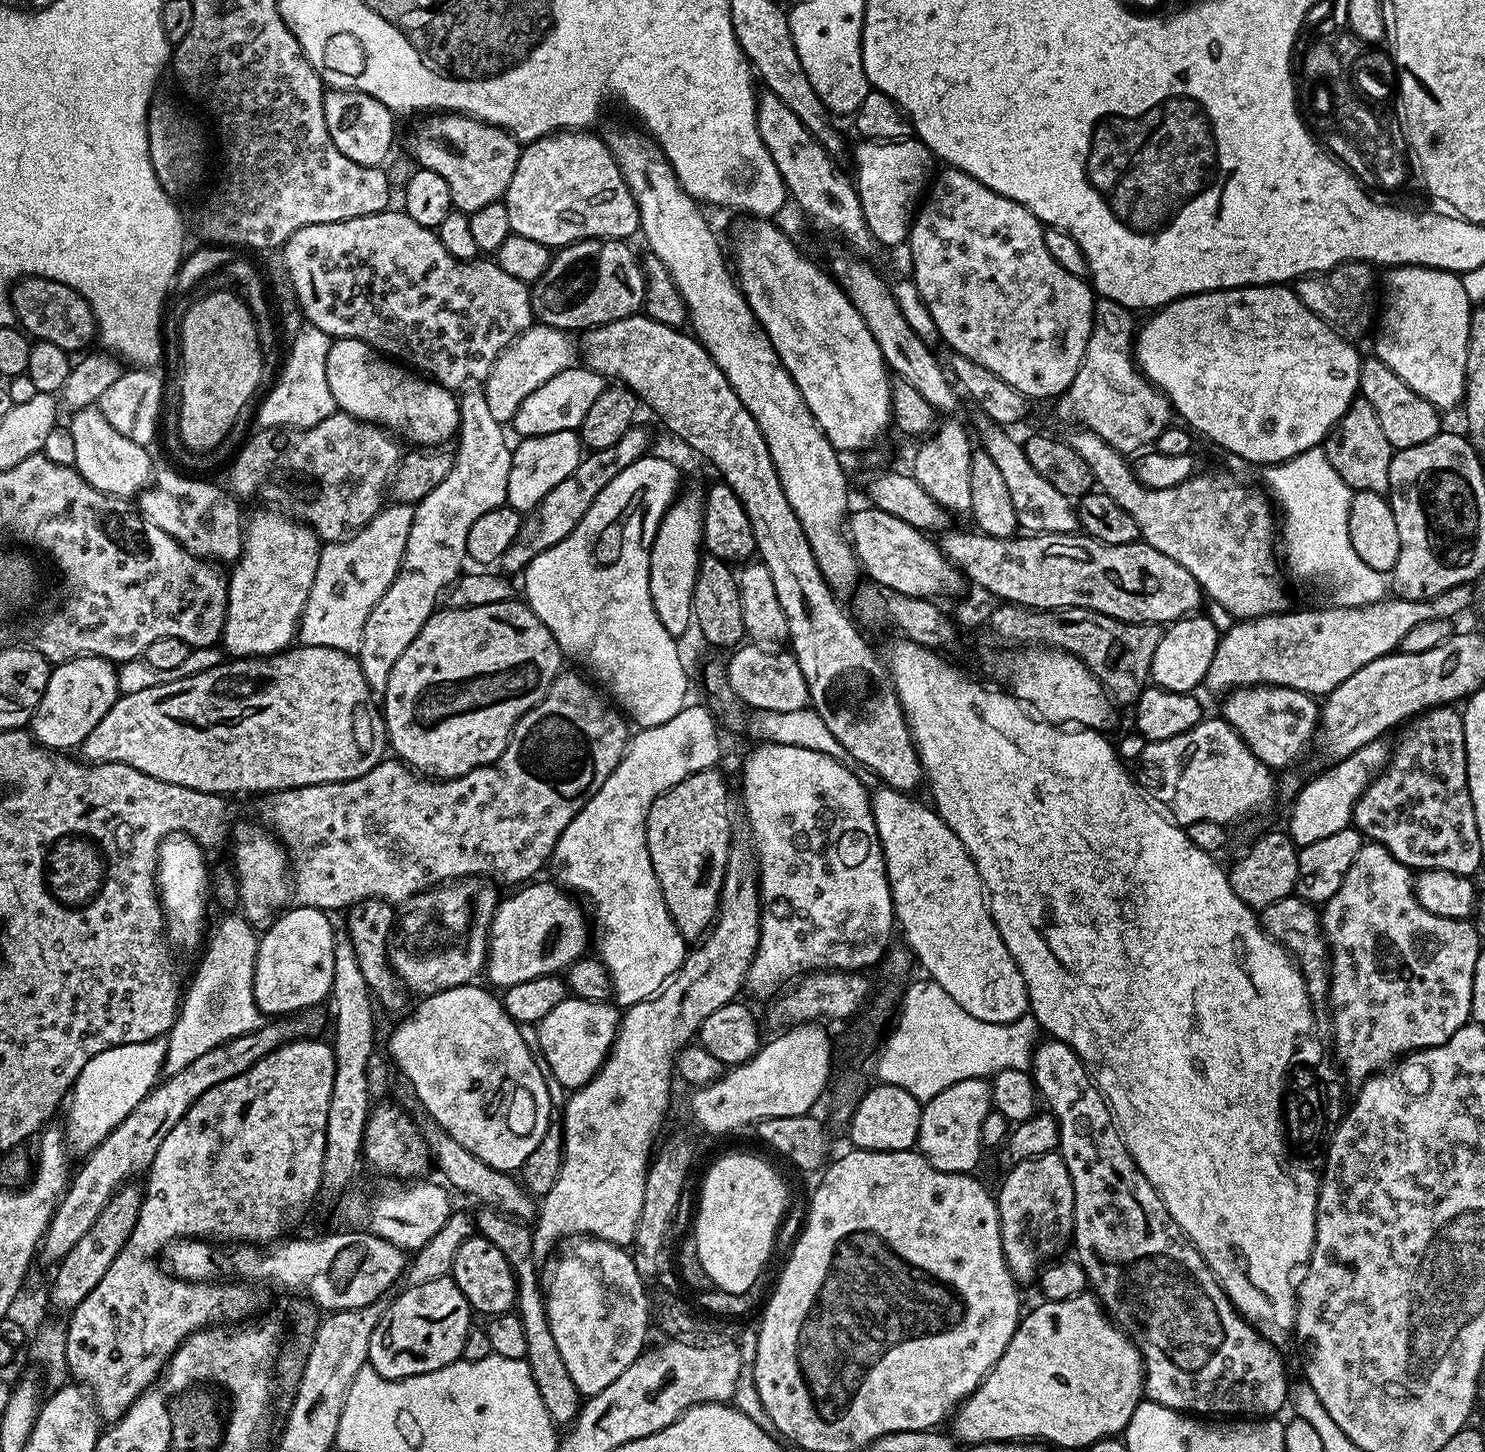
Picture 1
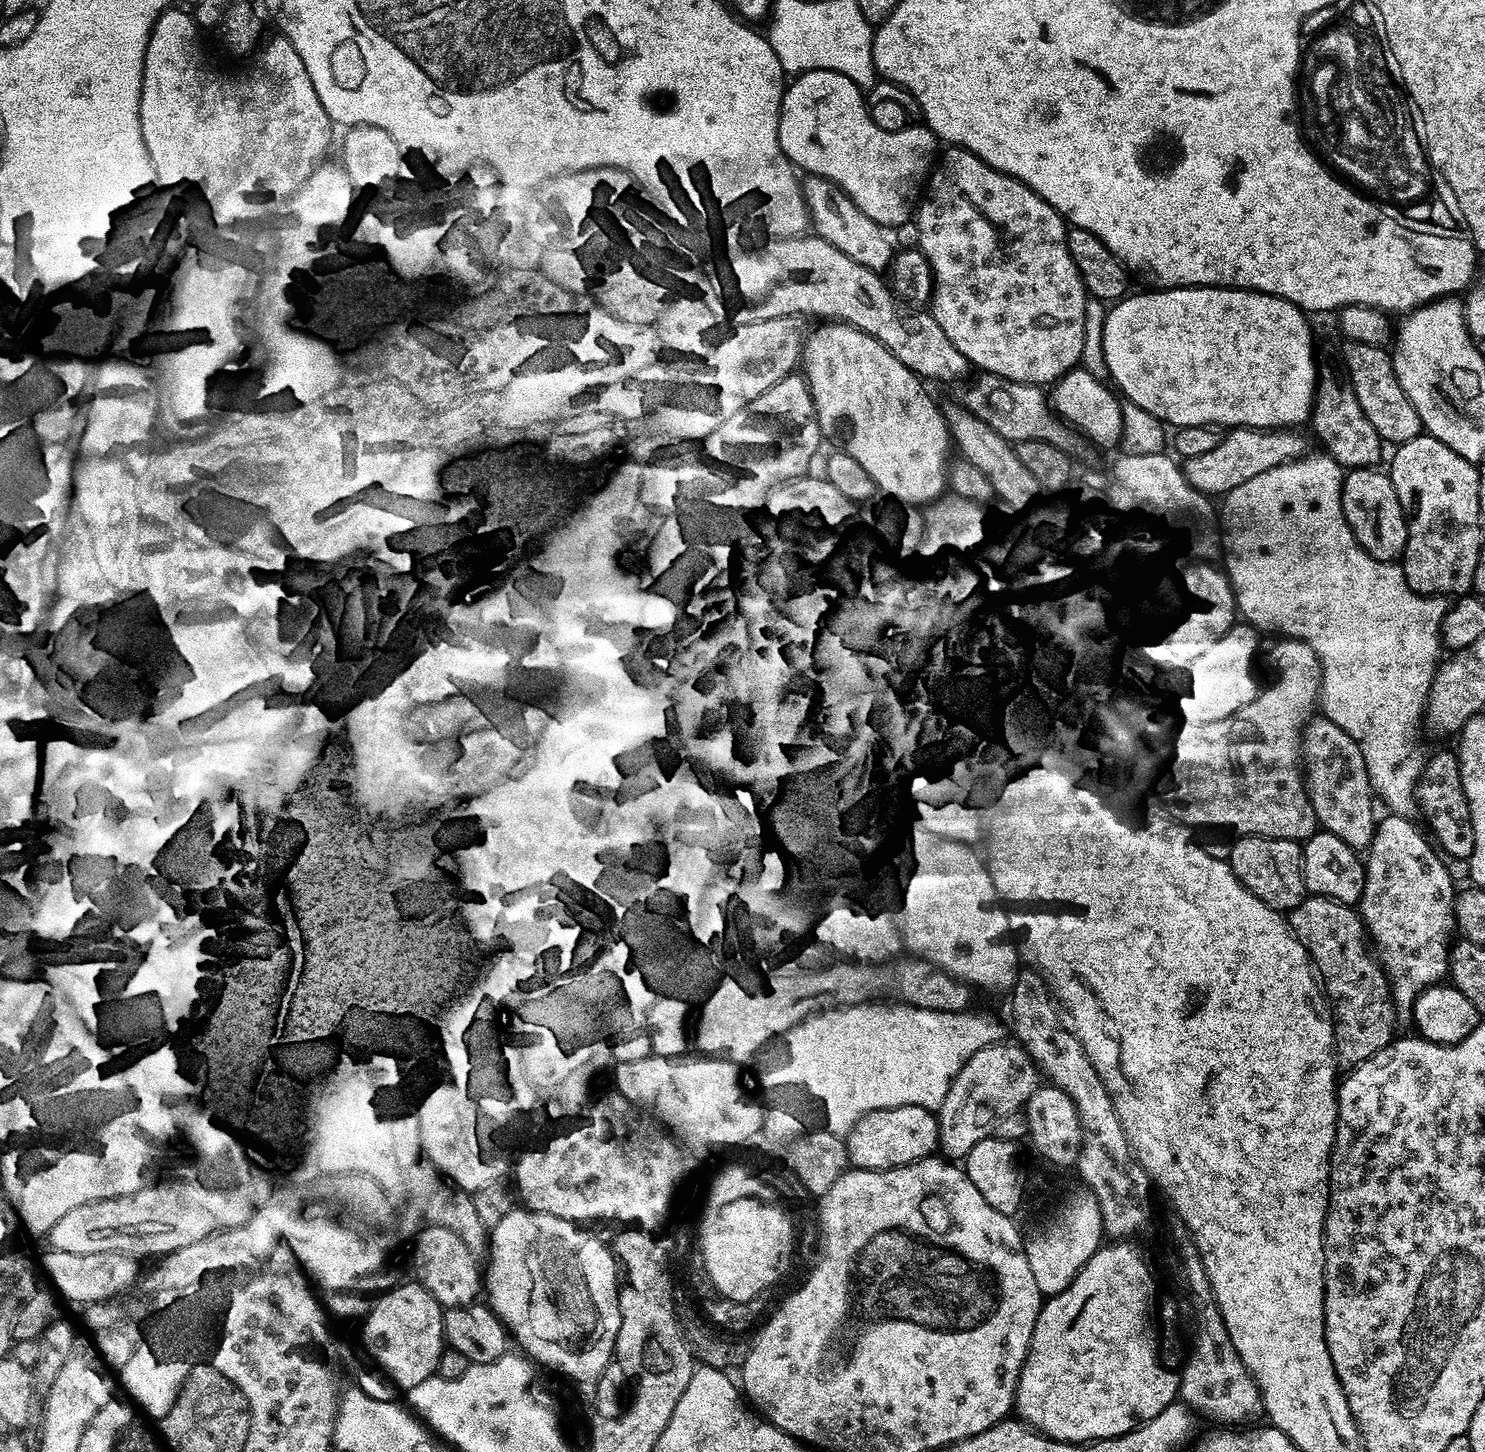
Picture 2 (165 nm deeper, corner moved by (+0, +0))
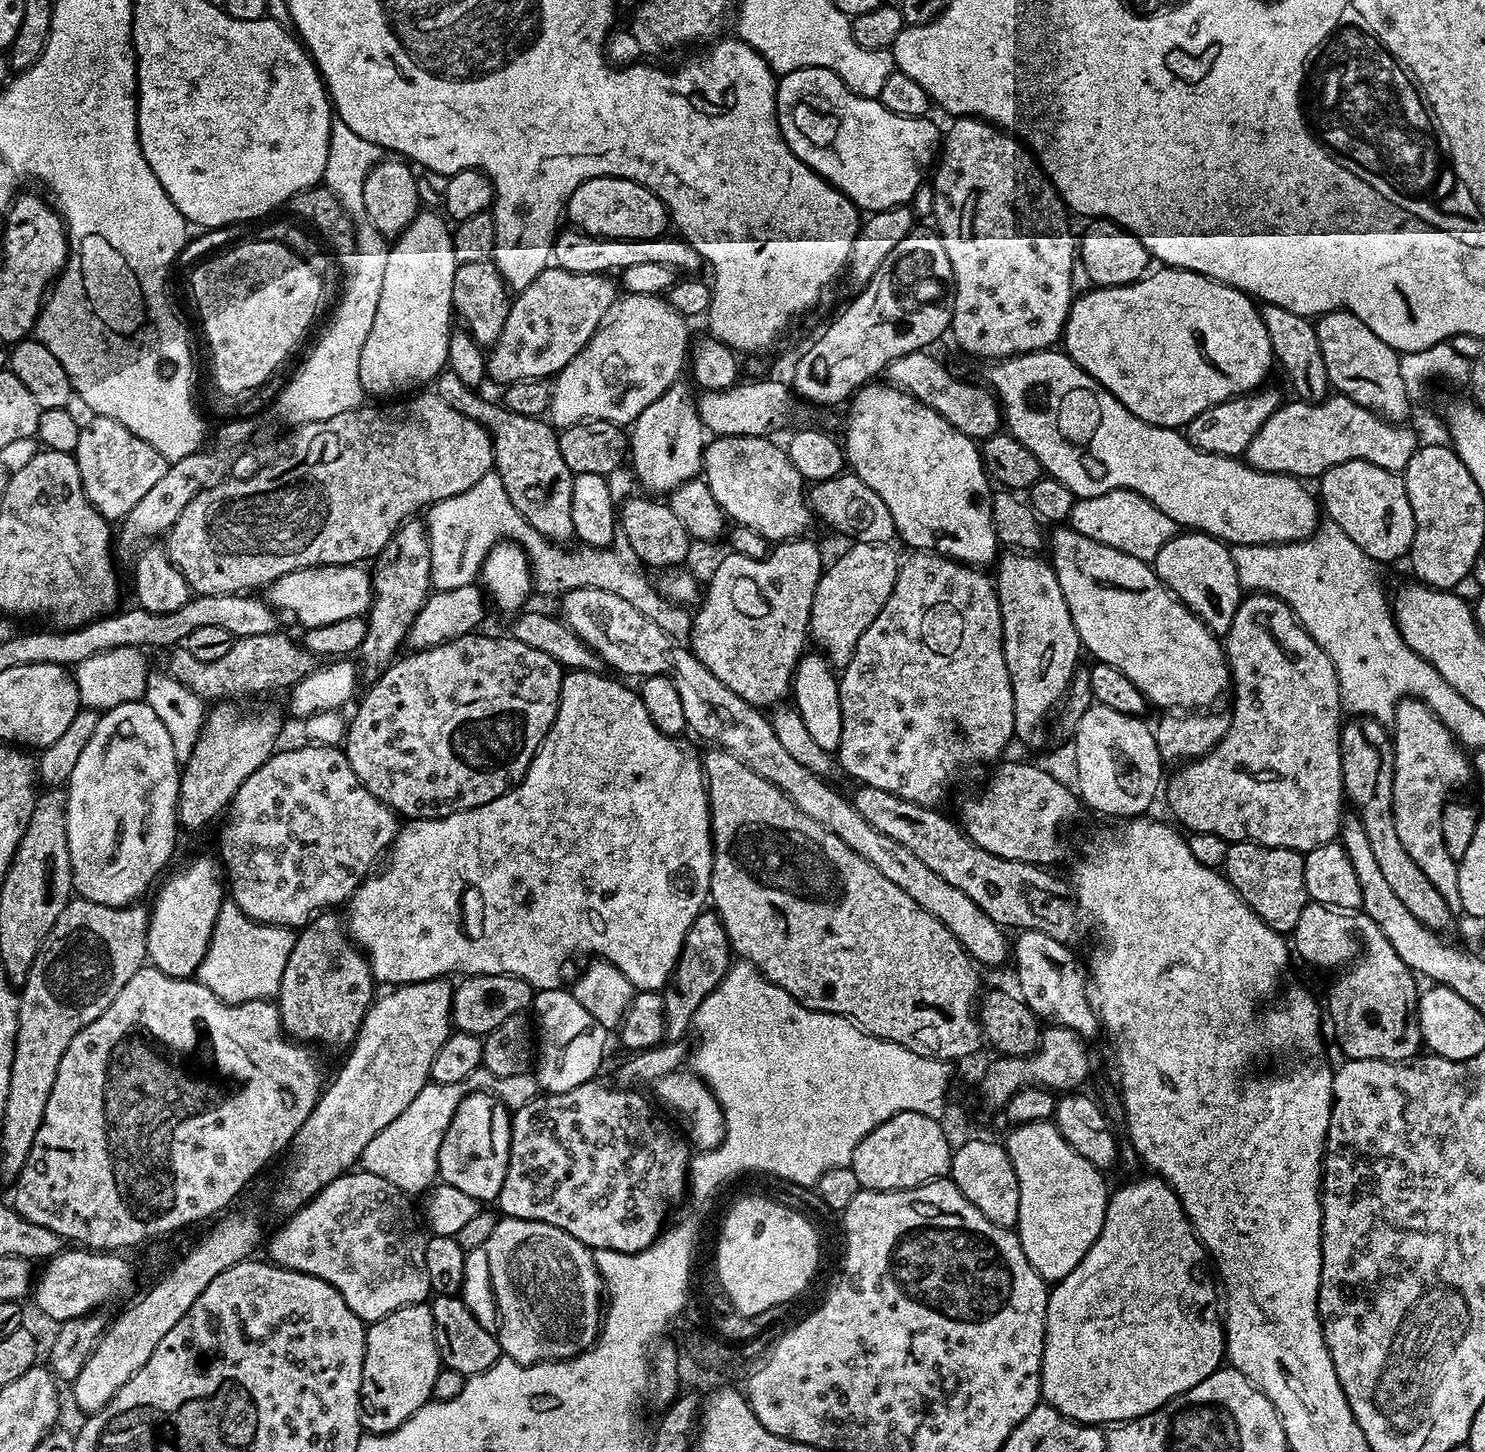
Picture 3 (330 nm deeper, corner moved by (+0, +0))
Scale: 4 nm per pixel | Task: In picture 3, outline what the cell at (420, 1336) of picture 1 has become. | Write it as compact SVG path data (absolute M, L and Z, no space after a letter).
M427 1303L406 1305L389 1316L369 1323L366 1354L362 1362L360 1426L365 1433L392 1432L432 1400L434 1378L438 1378L440 1355L434 1338L434 1318Z

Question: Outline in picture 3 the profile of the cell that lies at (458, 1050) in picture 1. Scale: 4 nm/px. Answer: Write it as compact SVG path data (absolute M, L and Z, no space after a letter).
M484 1090L469 1091L442 1138L442 1146L438 1150L439 1179L470 1194L471 1198L479 1202L495 1201L506 1178L511 1137L510 1109L502 1103L499 1096Z

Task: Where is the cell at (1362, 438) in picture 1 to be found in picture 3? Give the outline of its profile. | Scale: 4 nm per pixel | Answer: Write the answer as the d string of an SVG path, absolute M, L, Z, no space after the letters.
M1264 304L1260 317L1270 334L1273 357L1284 367L1288 380L1297 397L1309 402L1319 402L1329 395L1330 385L1326 374L1326 362L1322 362L1322 346L1318 342L1315 323L1309 317L1299 316L1290 310L1282 310L1277 304Z

